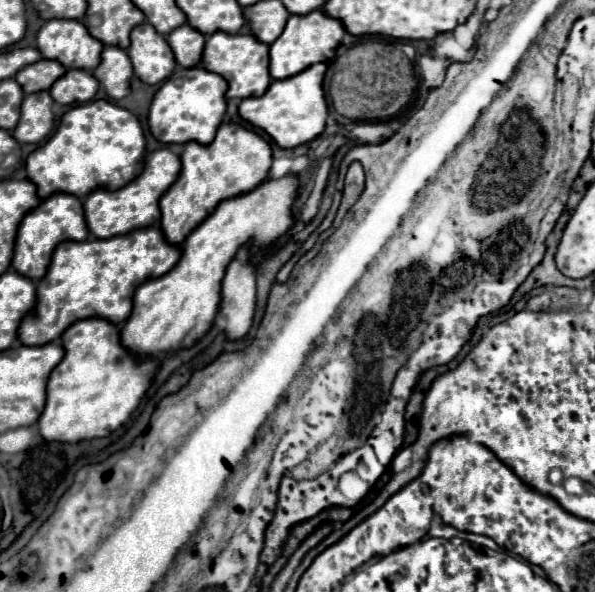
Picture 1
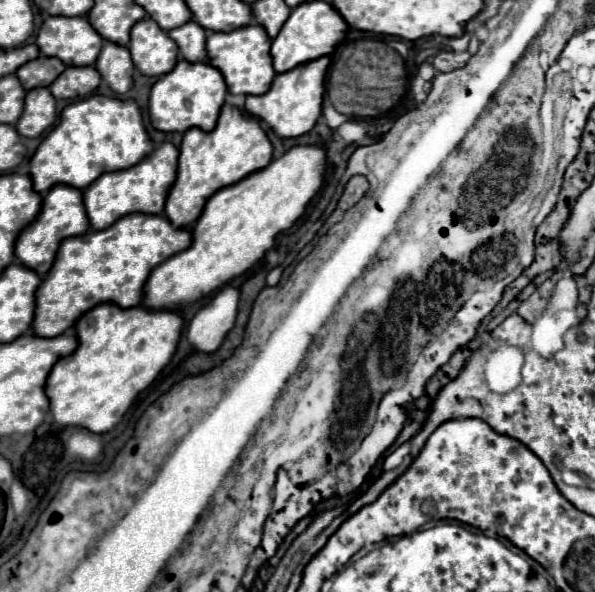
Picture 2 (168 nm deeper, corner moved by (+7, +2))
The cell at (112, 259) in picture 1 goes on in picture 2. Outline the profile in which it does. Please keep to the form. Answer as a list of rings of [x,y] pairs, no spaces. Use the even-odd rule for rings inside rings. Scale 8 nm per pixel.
[[[142,213],[124,215],[108,229],[64,239],[48,277],[36,291],[34,333],[40,337],[62,335],[72,329],[86,311],[100,303],[116,303],[124,309],[138,307],[150,271],[168,257],[190,247],[190,243],[192,233],[174,227],[166,215]]]

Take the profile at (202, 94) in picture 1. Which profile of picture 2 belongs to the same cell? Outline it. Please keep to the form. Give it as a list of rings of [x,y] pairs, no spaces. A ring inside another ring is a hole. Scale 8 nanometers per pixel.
[[[180,59],[178,65],[170,73],[162,75],[152,87],[150,93],[152,127],[166,133],[170,131],[184,133],[192,127],[212,131],[224,105],[224,97],[226,97],[226,83],[216,67],[208,63],[190,63],[186,59]]]

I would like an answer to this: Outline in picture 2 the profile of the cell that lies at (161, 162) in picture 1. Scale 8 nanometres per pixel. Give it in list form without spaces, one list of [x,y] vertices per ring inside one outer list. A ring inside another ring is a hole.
[[[162,143],[144,161],[128,167],[126,171],[114,171],[98,177],[86,191],[84,191],[84,205],[90,219],[90,225],[98,229],[110,227],[116,219],[128,213],[152,213],[160,215],[164,211],[164,203],[168,197],[170,187],[176,179],[178,169],[178,155],[180,151],[172,143]]]

